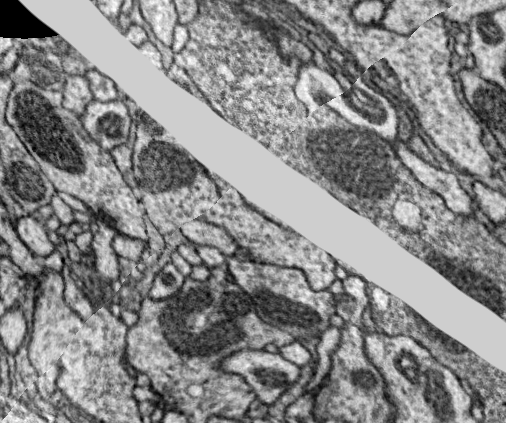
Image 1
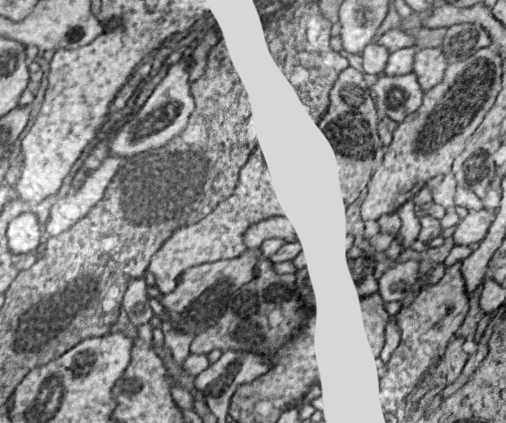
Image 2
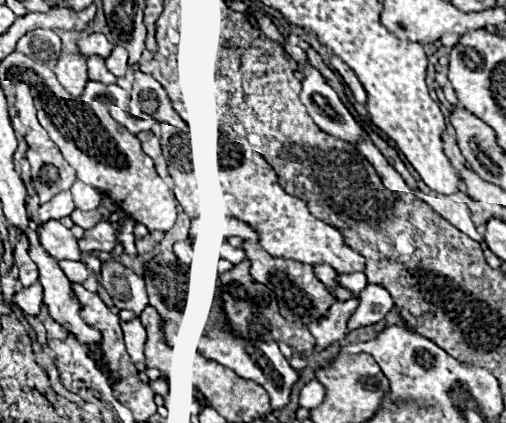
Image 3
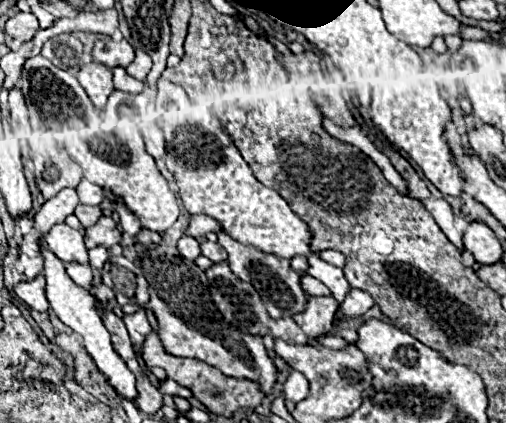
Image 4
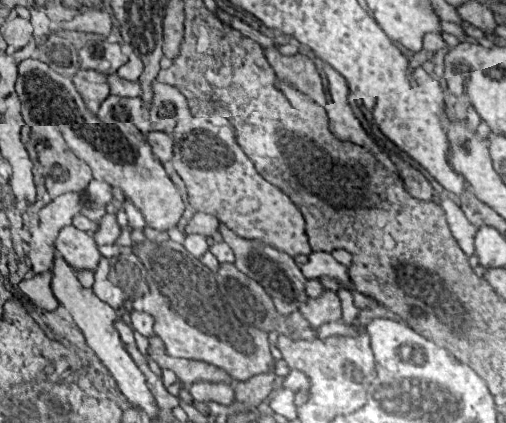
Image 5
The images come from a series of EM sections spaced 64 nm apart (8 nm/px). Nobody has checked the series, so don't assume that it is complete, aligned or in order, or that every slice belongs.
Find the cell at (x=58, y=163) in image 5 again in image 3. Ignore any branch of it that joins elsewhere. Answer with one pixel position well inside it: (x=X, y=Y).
(x=52, y=175)

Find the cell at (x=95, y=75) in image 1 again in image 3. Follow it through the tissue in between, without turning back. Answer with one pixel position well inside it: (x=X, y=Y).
(x=97, y=68)

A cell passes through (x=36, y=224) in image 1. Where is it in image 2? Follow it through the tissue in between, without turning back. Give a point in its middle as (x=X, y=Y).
(x=470, y=230)

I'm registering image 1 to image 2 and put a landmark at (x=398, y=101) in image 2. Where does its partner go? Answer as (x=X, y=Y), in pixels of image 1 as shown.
(x=109, y=131)

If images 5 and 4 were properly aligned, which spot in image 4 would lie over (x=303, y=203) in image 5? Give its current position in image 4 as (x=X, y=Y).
(x=296, y=204)

